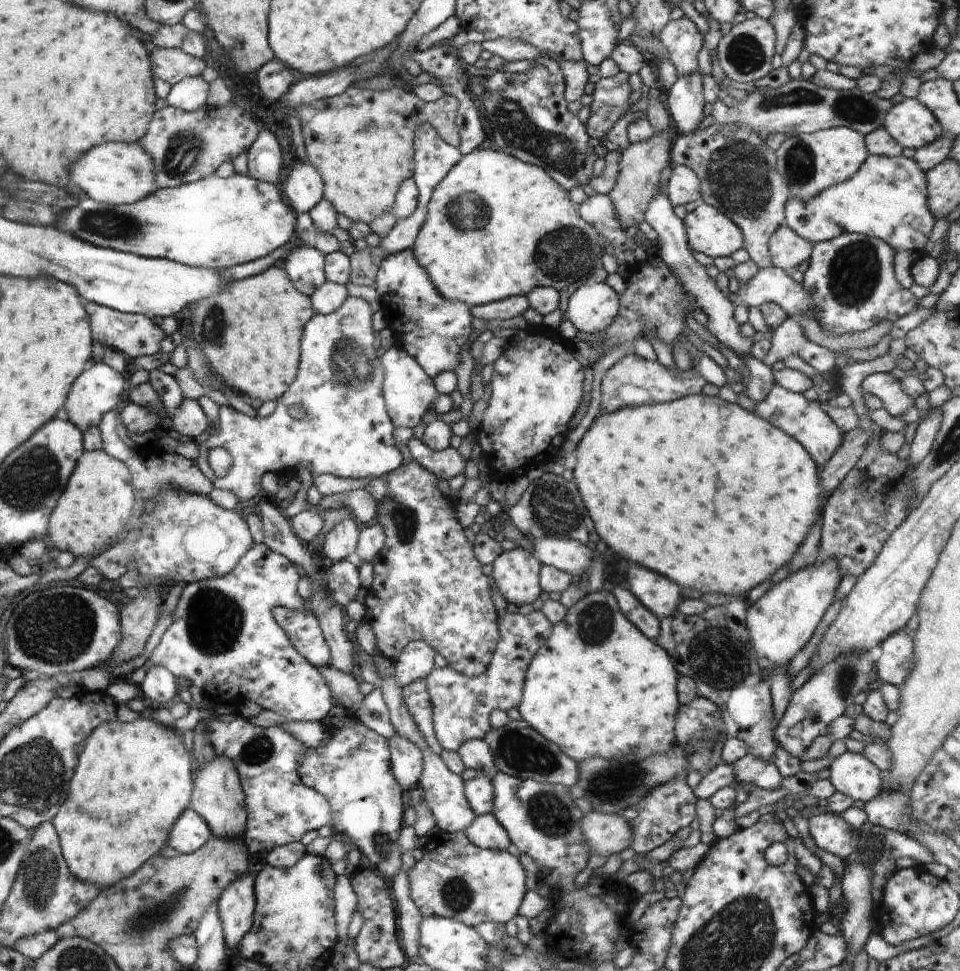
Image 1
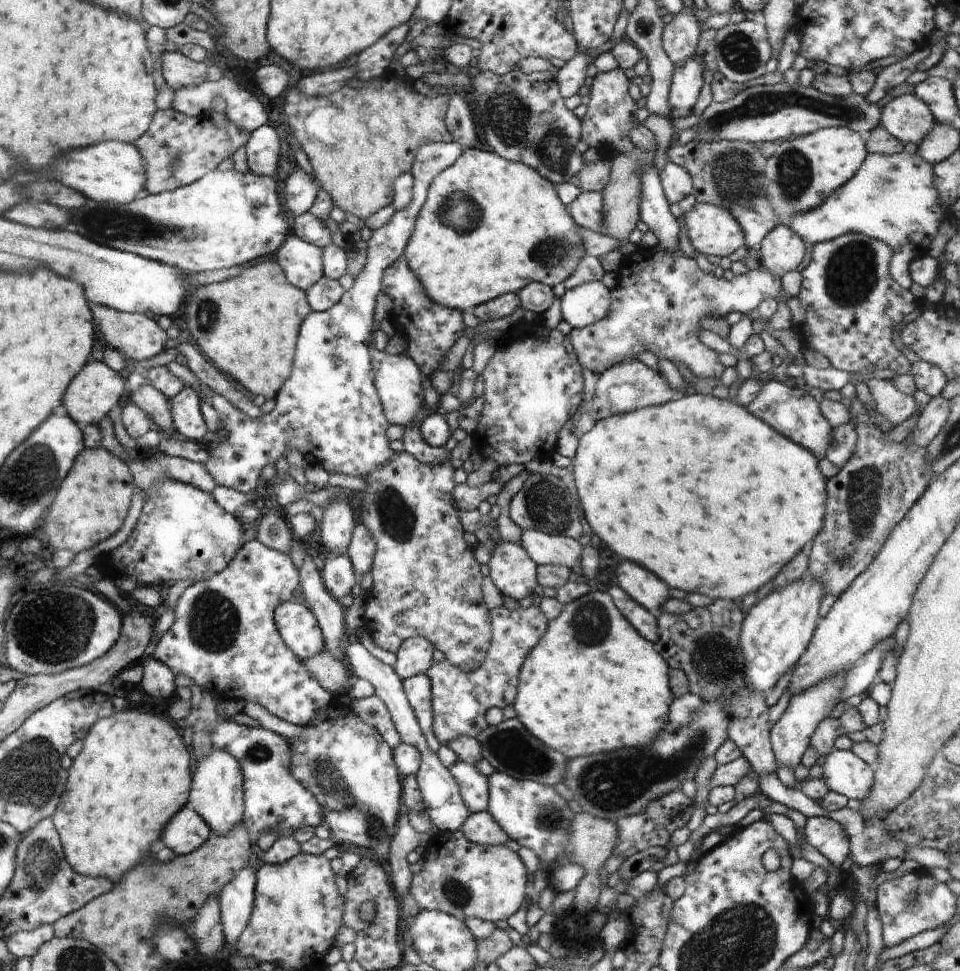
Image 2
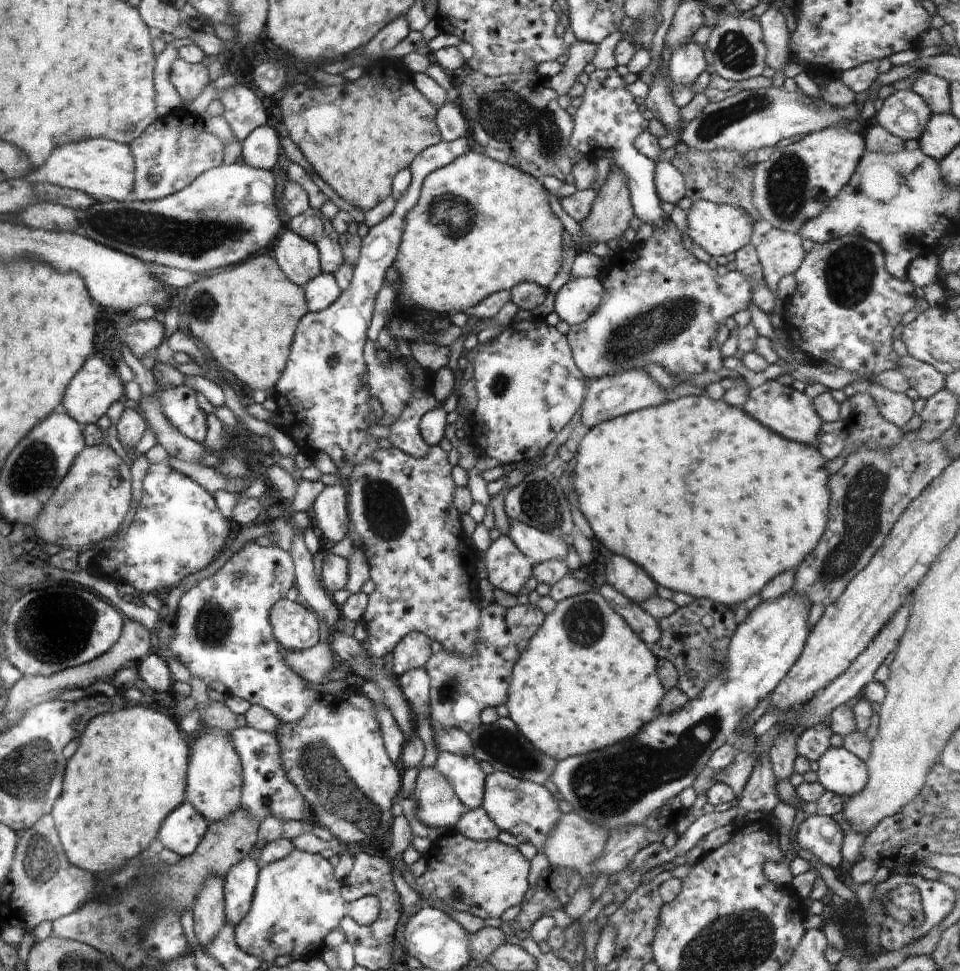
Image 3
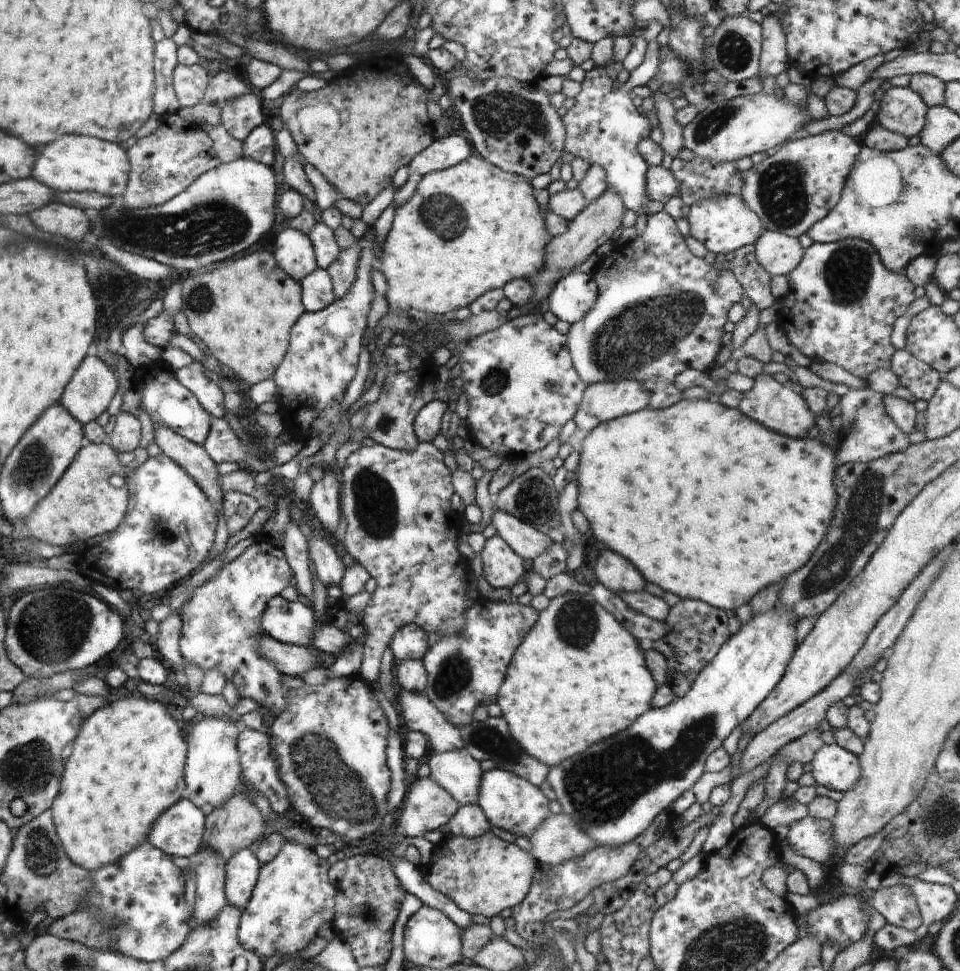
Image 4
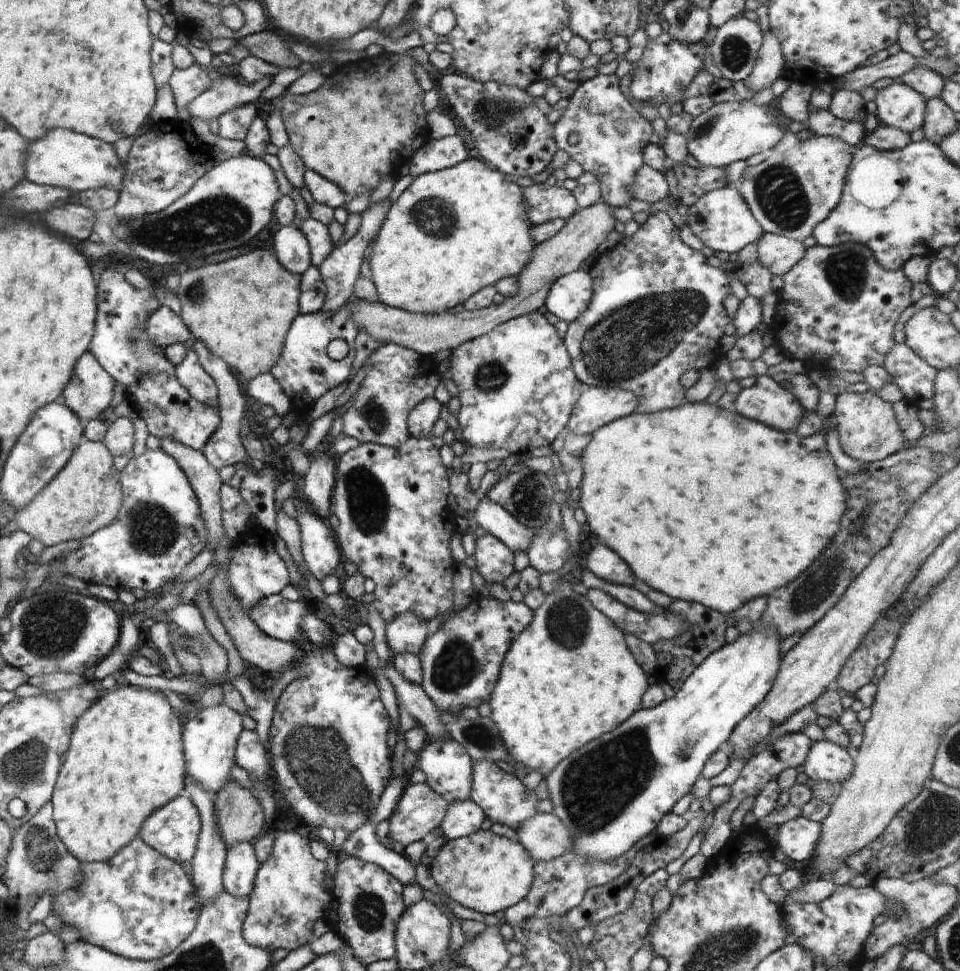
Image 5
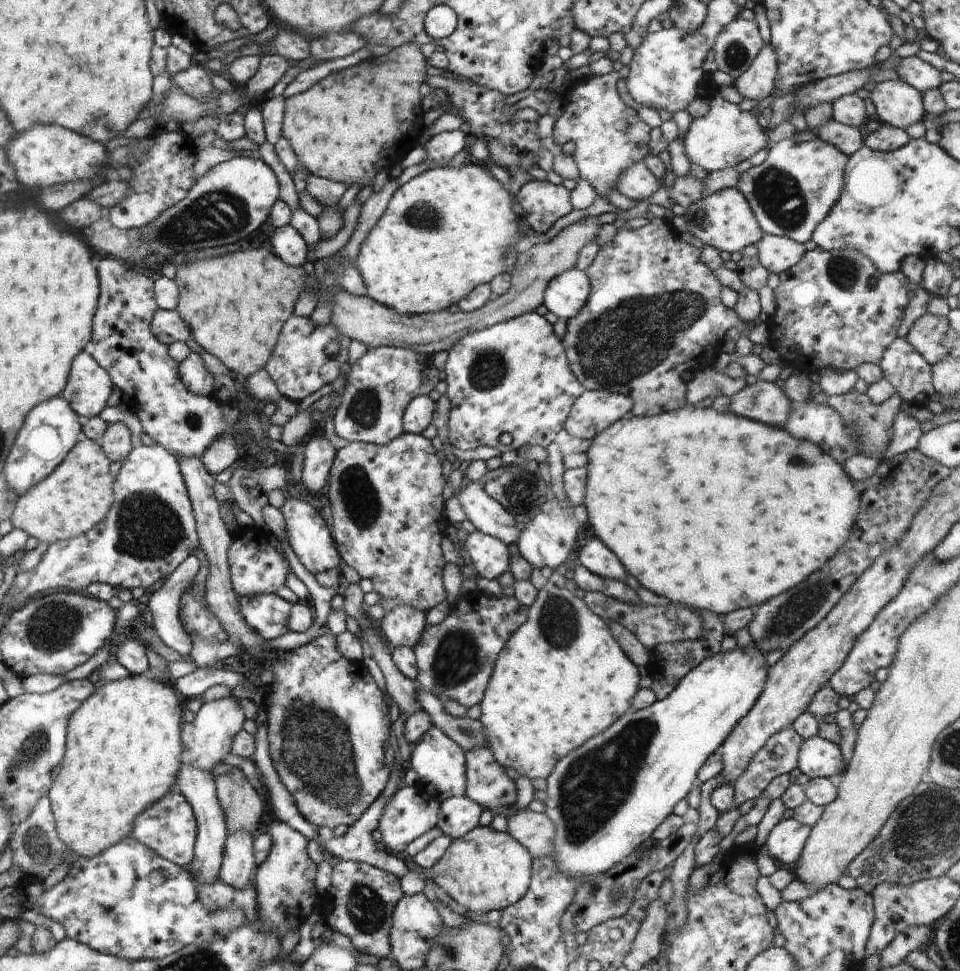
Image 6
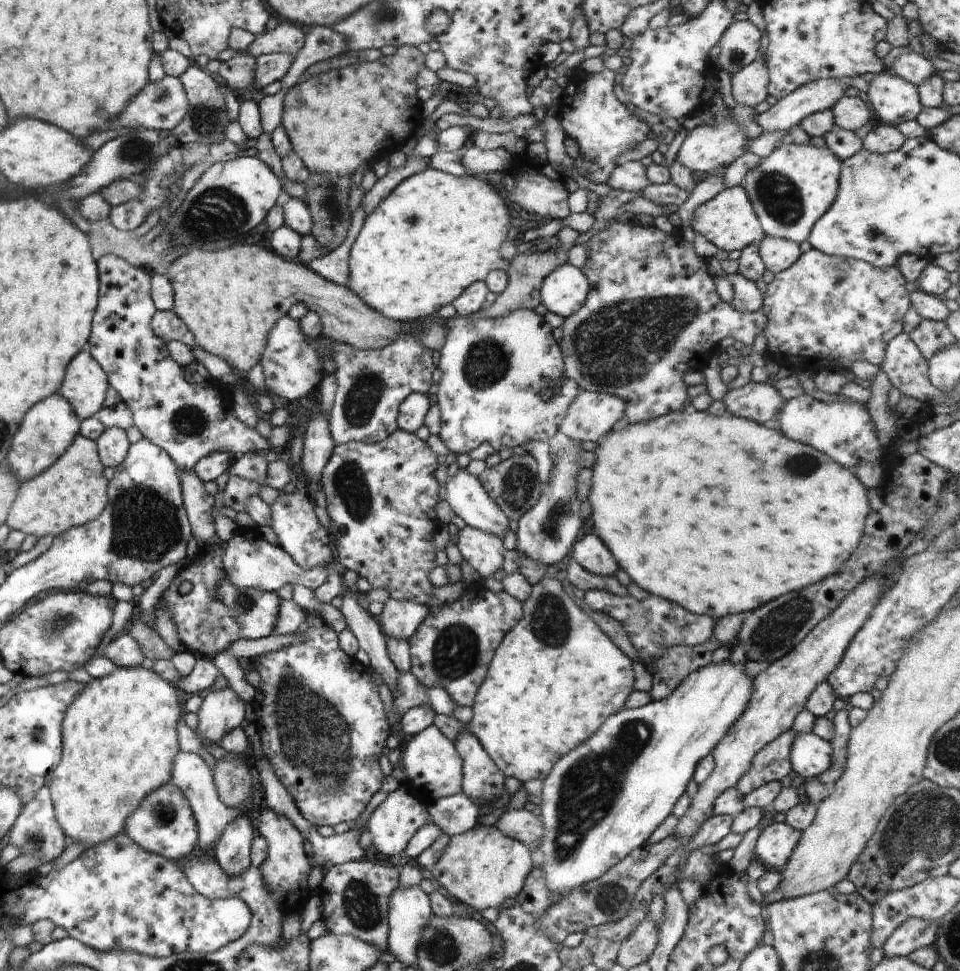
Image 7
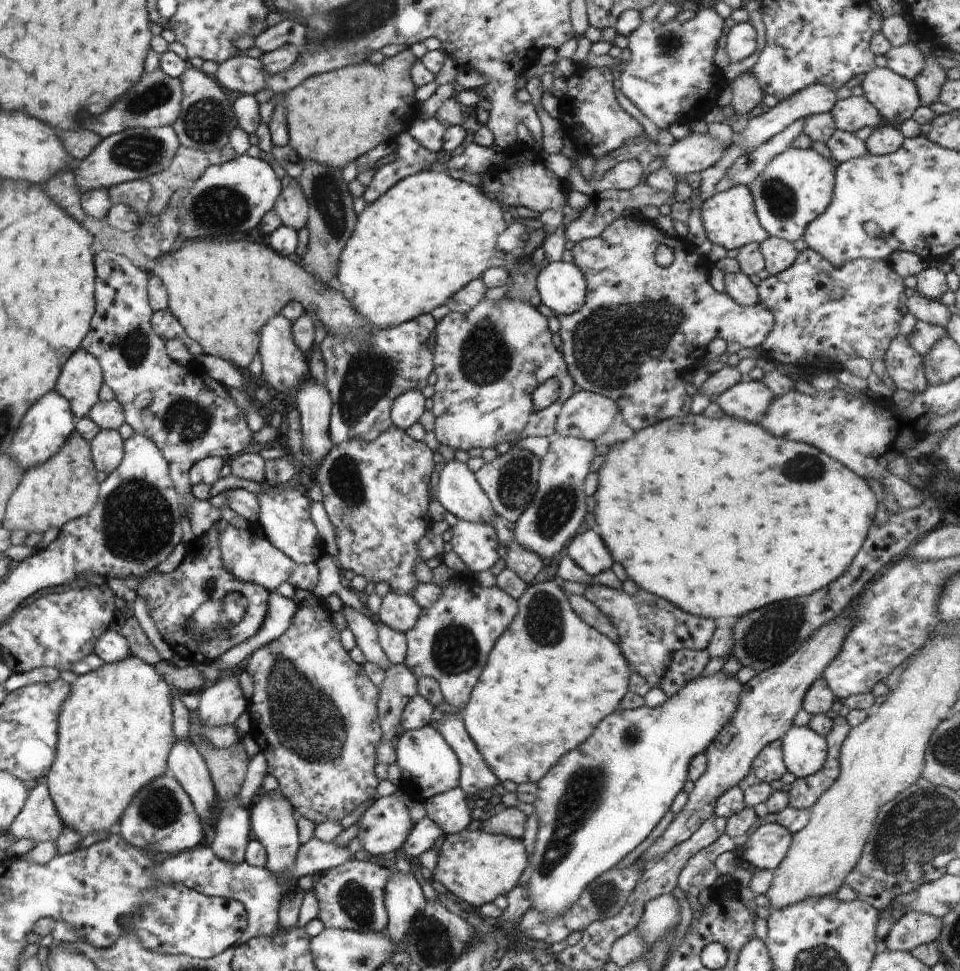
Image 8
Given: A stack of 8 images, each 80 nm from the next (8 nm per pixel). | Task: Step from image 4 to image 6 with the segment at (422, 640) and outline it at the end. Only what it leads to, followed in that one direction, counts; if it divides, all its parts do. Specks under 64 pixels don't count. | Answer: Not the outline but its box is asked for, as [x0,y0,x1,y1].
[378,607,427,649]

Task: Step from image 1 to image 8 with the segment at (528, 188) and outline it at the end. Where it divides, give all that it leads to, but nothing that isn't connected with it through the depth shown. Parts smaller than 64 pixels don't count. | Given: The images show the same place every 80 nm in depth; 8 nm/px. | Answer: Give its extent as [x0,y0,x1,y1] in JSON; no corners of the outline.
[336,169,510,329]

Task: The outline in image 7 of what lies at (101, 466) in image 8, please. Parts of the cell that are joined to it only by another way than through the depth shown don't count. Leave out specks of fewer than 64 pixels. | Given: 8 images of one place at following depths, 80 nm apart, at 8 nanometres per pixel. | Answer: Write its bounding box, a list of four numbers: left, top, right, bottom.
[96,427,131,468]

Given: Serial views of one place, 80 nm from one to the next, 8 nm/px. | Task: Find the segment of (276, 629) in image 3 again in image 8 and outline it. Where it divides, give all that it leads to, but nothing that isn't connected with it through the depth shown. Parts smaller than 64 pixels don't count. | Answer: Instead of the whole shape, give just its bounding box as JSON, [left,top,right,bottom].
[135,523,269,666]

